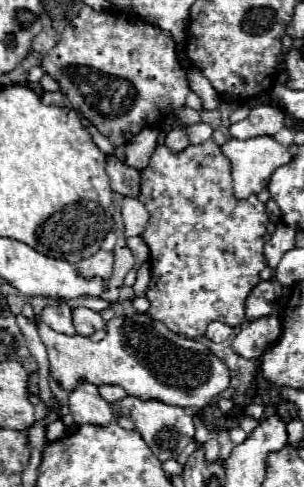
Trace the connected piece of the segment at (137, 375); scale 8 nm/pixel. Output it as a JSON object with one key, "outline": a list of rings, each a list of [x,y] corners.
{"outline":[[[134,313],[128,317],[114,317],[108,321],[108,331],[102,341],[92,341],[84,335],[64,335],[56,333],[50,327],[38,327],[40,339],[48,349],[48,361],[50,361],[50,373],[56,379],[56,383],[64,391],[72,391],[80,379],[94,383],[94,385],[120,385],[126,389],[128,395],[140,397],[140,399],[158,399],[168,405],[178,407],[192,407],[202,409],[206,407],[214,397],[218,397],[222,391],[230,387],[230,369],[228,365],[218,359],[202,341],[182,337],[178,333],[172,333],[164,323],[152,321],[146,313]]]}

